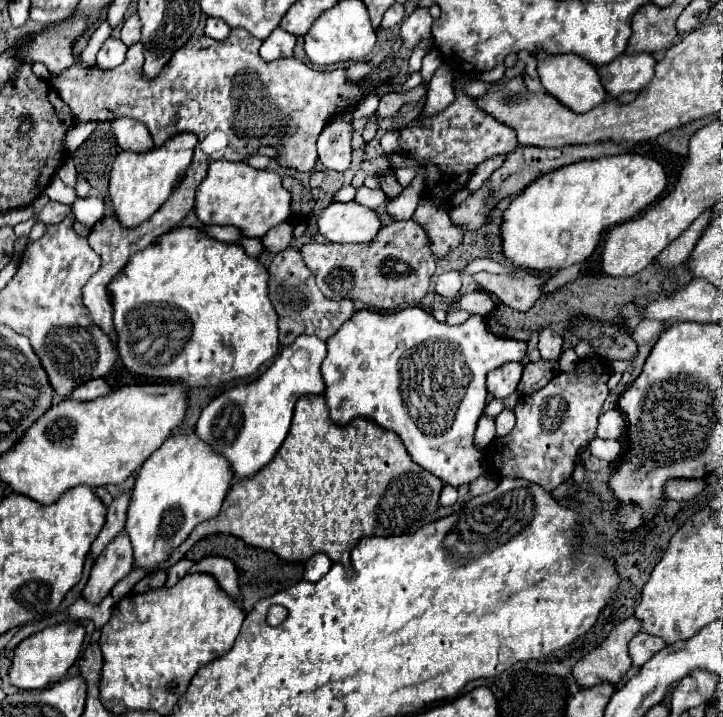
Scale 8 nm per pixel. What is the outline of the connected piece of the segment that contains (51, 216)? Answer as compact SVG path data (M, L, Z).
M48 202L48 204L44 206L44 210L40 212L38 220L44 222L44 224L58 224L58 222L62 222L70 212L72 212L72 206L68 206L68 204Z

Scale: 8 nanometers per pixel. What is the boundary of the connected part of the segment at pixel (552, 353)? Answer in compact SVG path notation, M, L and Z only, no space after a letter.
M544 328L540 332L538 350L544 360L558 360L560 352L562 352L562 336L558 332L554 332L552 328Z

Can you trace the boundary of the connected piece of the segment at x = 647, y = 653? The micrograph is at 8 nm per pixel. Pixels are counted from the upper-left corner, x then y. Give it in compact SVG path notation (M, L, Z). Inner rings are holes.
M638 632L630 644L628 644L628 652L632 658L634 666L642 666L650 656L654 656L656 652L660 652L666 646L666 642L658 636L646 634L646 632Z

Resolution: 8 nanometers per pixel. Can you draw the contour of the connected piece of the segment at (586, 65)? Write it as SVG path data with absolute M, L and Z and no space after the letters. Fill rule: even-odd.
M576 54L550 56L542 62L538 62L538 74L540 74L540 82L548 90L548 94L556 96L568 108L574 108L574 112L586 112L586 110L602 104L608 98L606 88L602 88L602 80L598 80L598 68L594 64L590 64L586 58L580 58Z

